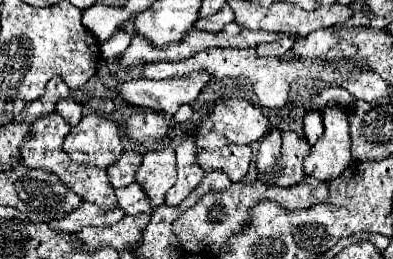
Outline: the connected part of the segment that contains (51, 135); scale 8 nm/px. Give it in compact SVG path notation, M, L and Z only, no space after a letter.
M56 112L34 120L32 126L30 126L30 138L20 144L22 162L24 162L28 168L42 168L42 170L54 172L54 174L62 180L62 184L66 184L66 186L68 186L74 194L78 194L84 202L92 202L92 204L100 206L102 210L116 208L116 206L118 206L118 200L116 200L114 188L112 188L110 182L108 182L106 170L80 166L80 164L72 162L70 156L62 150L62 142L64 142L64 138L66 138L66 134L69 133L70 129L71 126L66 124L66 120L62 120L62 116L58 116Z

